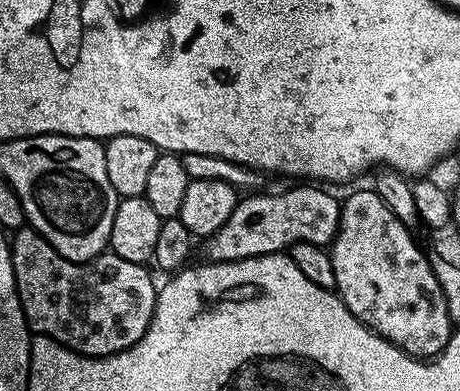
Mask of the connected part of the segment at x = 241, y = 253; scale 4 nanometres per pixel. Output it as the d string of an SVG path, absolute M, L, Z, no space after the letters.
M288 185L285 191L257 190L248 193L245 197L237 198L234 205L234 213L223 223L222 229L218 229L213 235L207 236L204 251L209 260L214 263L233 263L250 257L262 257L263 255L278 255L287 252L290 247L299 242L308 242L310 245L327 248L336 234L340 232L340 204L339 198L331 195L331 190L320 185Z

